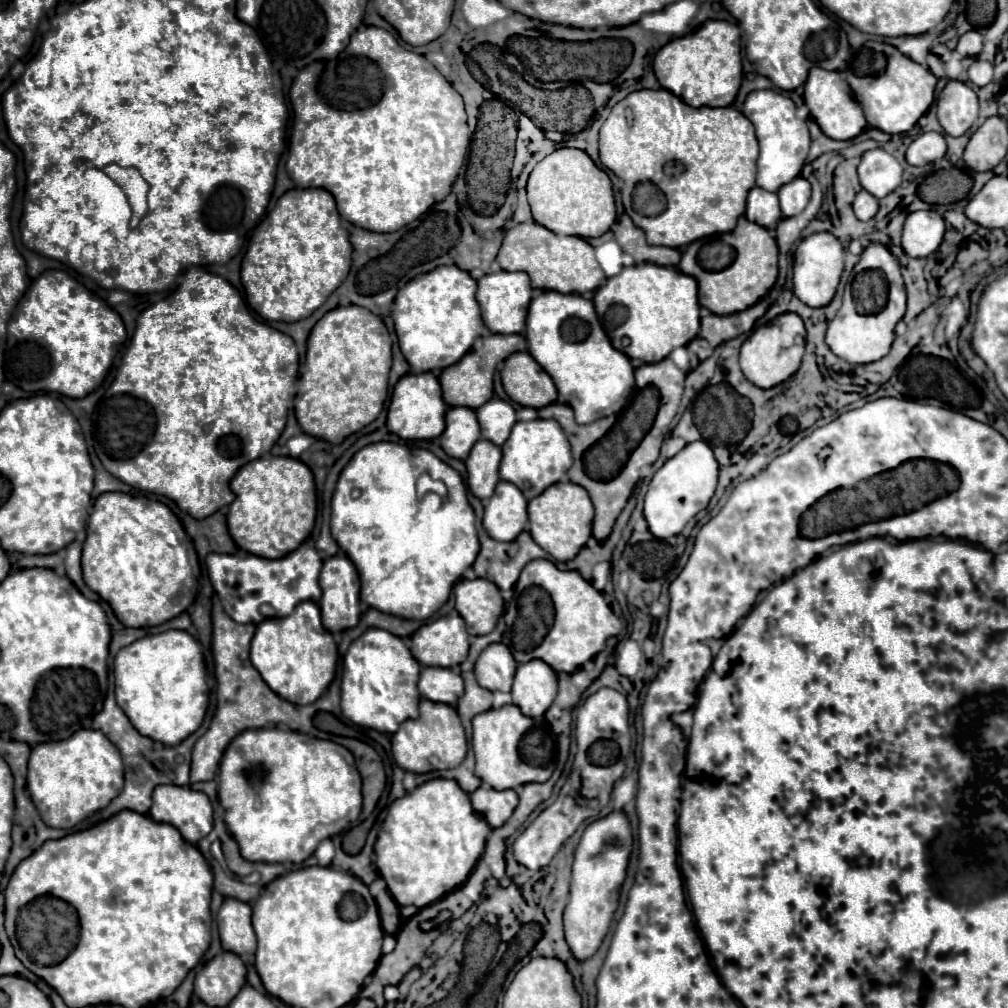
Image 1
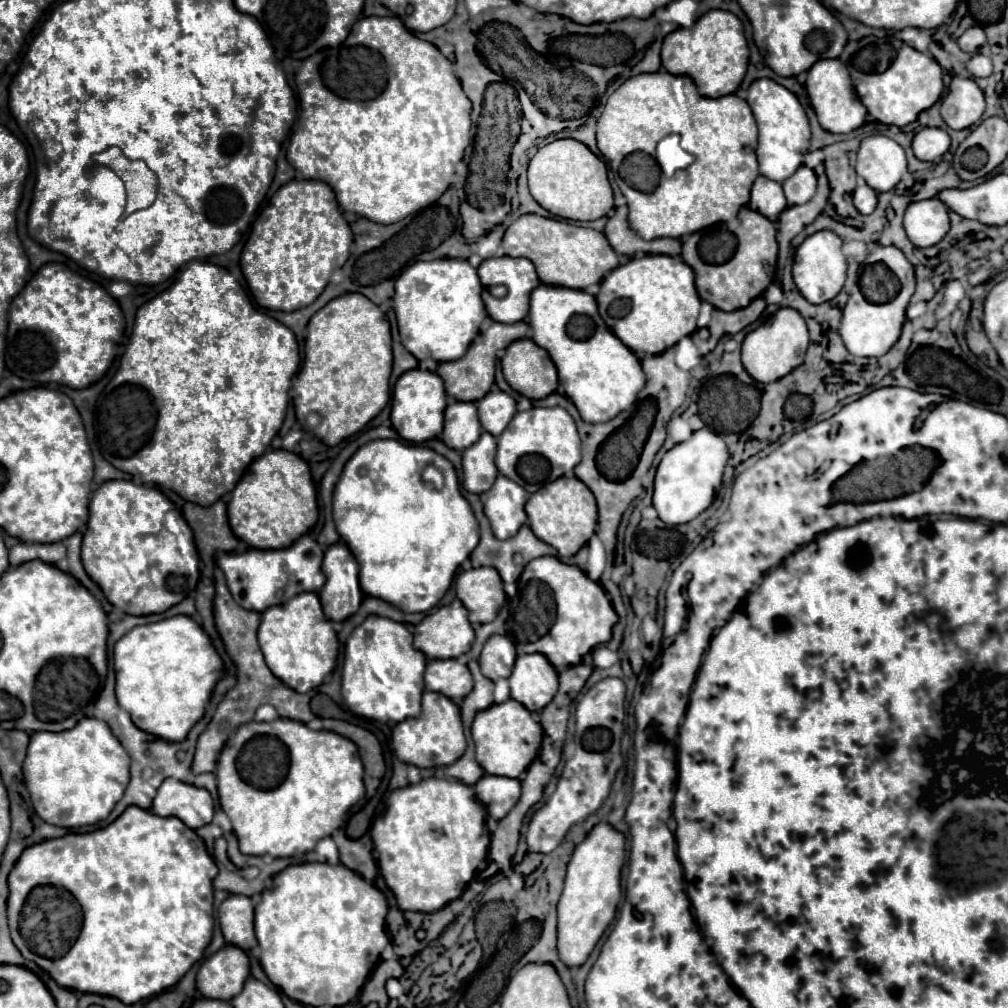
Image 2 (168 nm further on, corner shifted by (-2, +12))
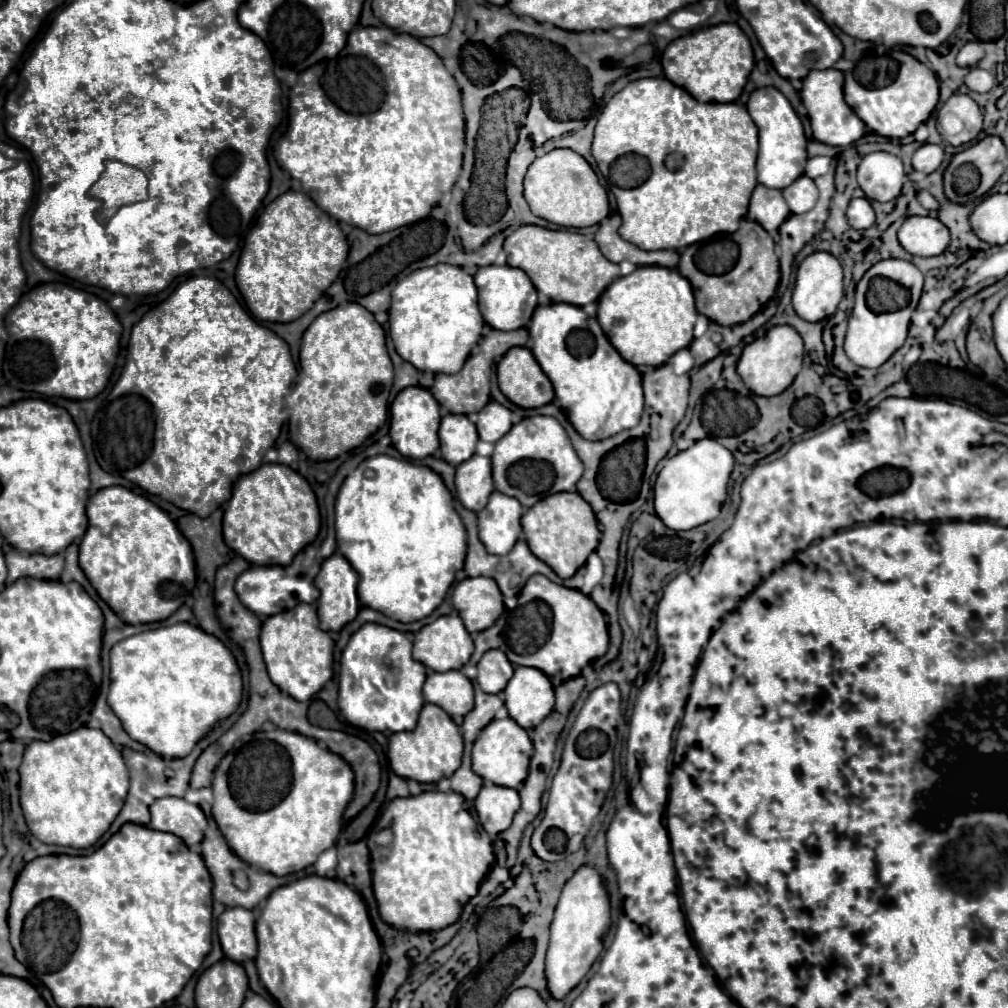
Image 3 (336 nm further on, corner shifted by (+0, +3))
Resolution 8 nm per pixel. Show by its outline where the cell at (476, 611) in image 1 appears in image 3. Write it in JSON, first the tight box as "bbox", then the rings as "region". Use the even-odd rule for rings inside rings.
{"bbox":[452,577,504,633],"region":[[[466,577],[454,585],[452,603],[470,633],[484,631],[496,623],[504,611],[502,593],[490,577]]]}

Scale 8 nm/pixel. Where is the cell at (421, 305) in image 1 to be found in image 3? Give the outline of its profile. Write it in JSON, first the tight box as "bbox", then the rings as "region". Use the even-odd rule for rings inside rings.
{"bbox":[390,263,484,373],"region":[[[446,263],[424,267],[406,275],[392,291],[390,337],[398,355],[418,371],[458,373],[482,335],[484,319],[478,311],[474,279],[462,269]]]}

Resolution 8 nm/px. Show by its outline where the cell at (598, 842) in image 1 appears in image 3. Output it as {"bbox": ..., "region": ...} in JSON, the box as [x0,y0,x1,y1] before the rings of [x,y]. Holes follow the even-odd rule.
{"bbox":[546,865,610,999],"region":[[[582,865],[564,885],[550,925],[550,947],[546,953],[548,989],[562,999],[590,971],[602,953],[602,937],[610,927],[610,897],[602,875],[592,865]]]}

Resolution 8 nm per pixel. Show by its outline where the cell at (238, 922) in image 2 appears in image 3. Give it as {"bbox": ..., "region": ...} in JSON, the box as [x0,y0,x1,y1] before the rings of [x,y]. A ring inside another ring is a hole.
{"bbox":[218,907,256,963],"region":[[[244,907],[226,909],[218,917],[218,937],[222,951],[232,961],[244,963],[256,957],[256,933],[254,933],[254,913]]]}

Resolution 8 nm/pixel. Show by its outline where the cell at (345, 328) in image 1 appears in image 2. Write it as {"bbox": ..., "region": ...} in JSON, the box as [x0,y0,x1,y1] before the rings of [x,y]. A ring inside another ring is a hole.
{"bbox":[292,294,392,446],"region":[[[344,294],[340,298],[334,298],[322,310],[318,310],[308,322],[304,366],[292,384],[294,390],[292,400],[300,426],[312,432],[318,440],[322,440],[328,446],[336,446],[344,438],[360,432],[388,404],[390,372],[392,372],[392,336],[390,324],[386,316],[380,312],[380,308],[362,294]],[[310,412],[318,412],[322,416],[320,426],[316,428],[306,426],[306,416]]]}

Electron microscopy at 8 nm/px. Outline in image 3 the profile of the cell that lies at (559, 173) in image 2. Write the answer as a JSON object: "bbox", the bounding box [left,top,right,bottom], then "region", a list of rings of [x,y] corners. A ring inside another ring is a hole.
{"bbox":[524,149,608,227],"region":[[[554,149],[538,157],[524,177],[524,197],[534,215],[560,227],[590,227],[608,217],[608,195],[588,161],[572,149]]]}

